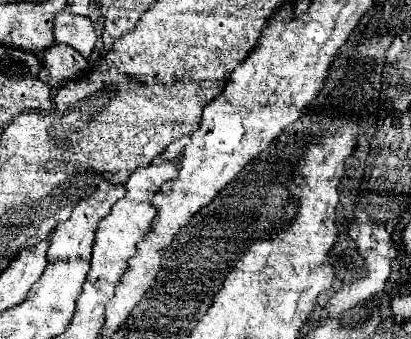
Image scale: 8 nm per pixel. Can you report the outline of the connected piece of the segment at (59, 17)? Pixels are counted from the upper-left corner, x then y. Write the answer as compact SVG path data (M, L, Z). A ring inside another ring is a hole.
M64 9L62 13L56 13L54 17L54 37L60 41L58 45L70 45L76 51L80 51L82 57L90 57L94 45L96 45L96 33L94 25L88 17L74 15L72 11Z

